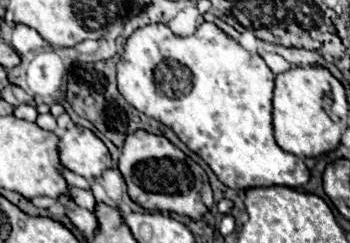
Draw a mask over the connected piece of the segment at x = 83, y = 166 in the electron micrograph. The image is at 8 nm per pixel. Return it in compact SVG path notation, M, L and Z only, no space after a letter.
M72 125L60 137L60 163L86 179L96 179L112 159L108 147L90 129Z

